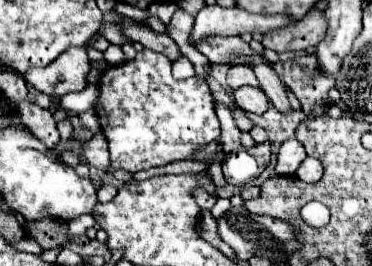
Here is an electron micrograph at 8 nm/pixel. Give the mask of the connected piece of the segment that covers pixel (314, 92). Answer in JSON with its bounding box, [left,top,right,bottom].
[270,53,336,117]

